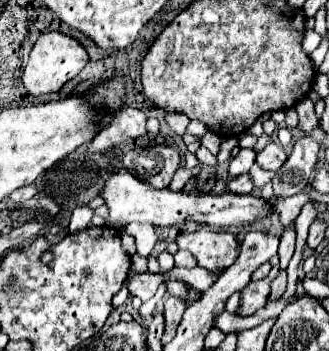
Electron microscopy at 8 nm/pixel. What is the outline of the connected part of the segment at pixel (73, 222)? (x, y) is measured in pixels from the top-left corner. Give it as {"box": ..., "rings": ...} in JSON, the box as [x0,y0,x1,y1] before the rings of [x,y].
{"box":[69,207,94,234],"rings":[[[77,207],[73,213],[69,223],[69,232],[71,234],[88,228],[88,224],[94,215],[94,210],[87,207]]]}

